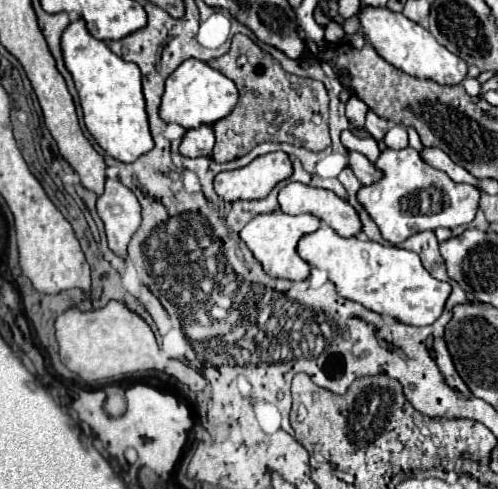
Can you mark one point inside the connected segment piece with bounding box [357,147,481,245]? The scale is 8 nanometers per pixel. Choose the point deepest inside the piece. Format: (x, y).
(413, 196)

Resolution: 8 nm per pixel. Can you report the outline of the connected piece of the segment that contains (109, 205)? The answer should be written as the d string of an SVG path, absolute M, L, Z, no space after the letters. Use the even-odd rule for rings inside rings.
M107 179L103 195L97 199L97 213L105 223L111 251L123 257L131 235L141 225L141 205L137 197L119 179Z

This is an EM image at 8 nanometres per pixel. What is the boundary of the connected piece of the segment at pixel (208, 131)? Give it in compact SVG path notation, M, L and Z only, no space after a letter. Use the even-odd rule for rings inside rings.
M201 125L197 129L189 129L181 141L181 155L185 157L207 157L211 155L215 145L215 135L209 125Z

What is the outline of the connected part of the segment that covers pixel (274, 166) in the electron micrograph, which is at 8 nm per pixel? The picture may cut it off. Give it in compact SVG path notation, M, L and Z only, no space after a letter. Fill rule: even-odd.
M283 151L267 153L235 171L221 171L215 177L215 193L225 201L265 199L271 189L289 179L293 173L291 159Z

